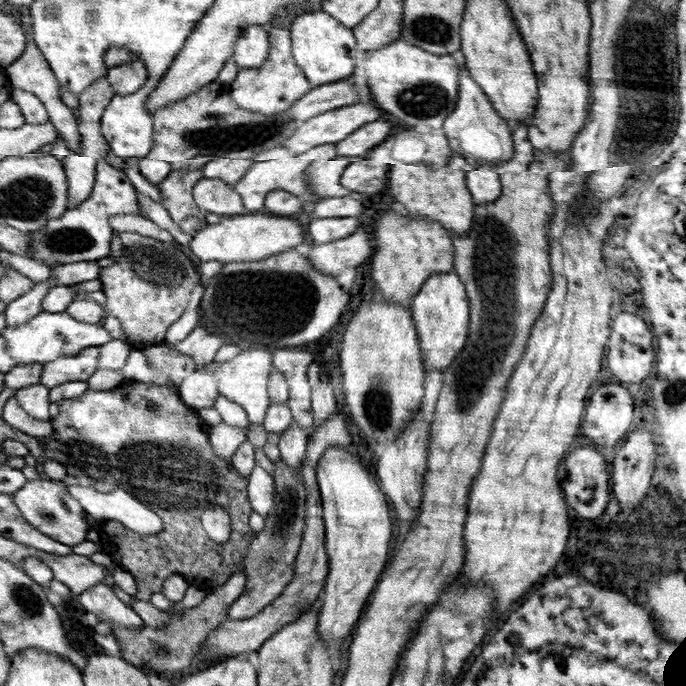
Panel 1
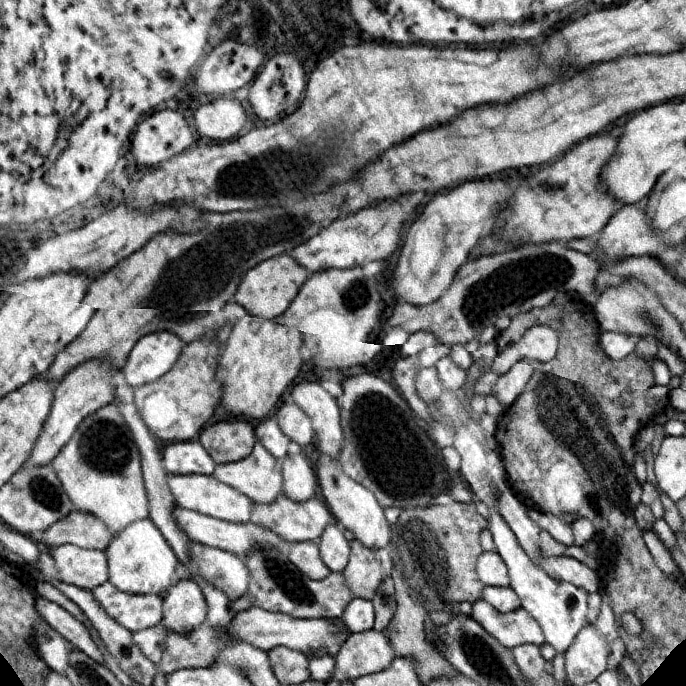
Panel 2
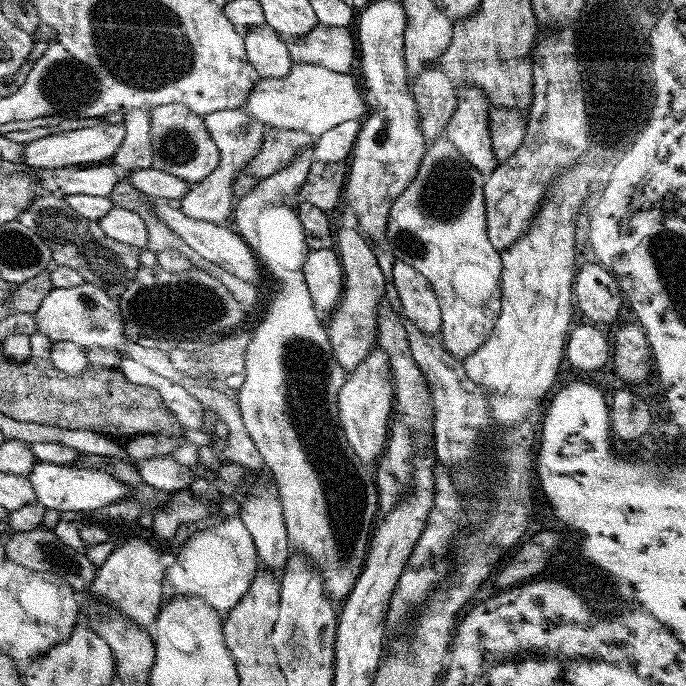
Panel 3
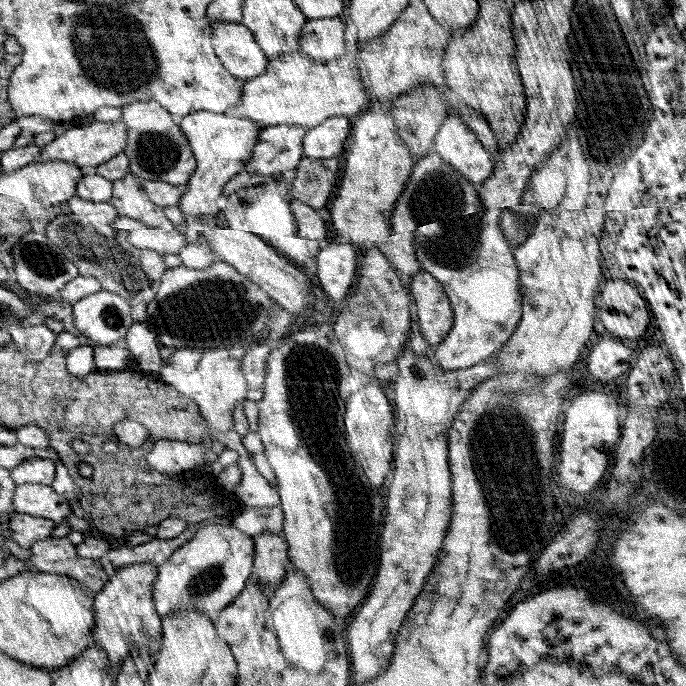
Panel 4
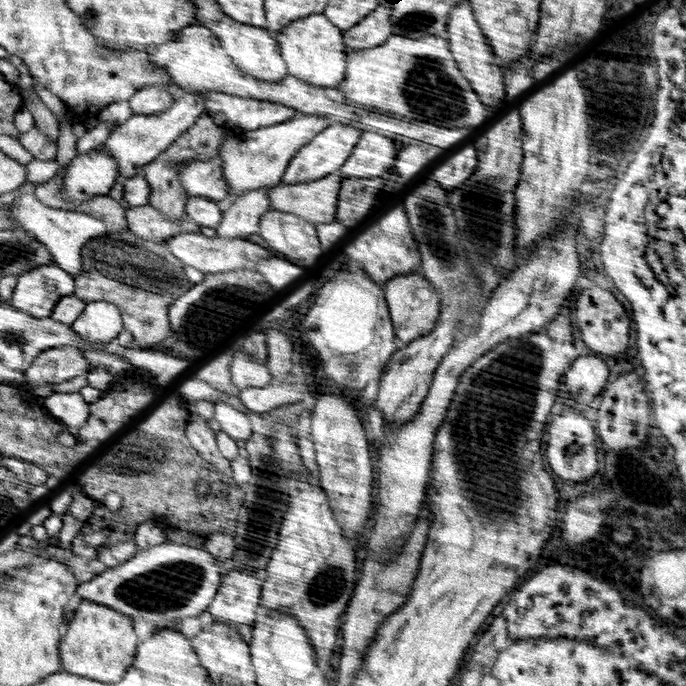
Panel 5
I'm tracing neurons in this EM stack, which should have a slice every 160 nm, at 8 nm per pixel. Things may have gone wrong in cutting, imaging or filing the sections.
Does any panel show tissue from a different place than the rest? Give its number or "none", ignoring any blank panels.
none

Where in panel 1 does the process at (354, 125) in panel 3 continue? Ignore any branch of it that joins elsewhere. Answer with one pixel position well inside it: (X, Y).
(370, 135)

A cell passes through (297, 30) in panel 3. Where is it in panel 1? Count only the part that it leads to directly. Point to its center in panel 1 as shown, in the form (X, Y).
(325, 49)

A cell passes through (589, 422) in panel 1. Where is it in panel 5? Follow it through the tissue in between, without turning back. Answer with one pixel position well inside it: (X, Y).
(588, 377)

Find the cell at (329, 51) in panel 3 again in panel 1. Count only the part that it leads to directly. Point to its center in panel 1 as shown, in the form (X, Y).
(385, 25)

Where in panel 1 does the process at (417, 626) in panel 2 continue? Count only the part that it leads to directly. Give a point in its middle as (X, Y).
(128, 223)

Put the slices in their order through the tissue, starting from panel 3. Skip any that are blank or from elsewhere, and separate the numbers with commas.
3, 4, 5, 2, 1

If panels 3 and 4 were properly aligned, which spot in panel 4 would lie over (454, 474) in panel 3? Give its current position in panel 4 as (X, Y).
(462, 477)

